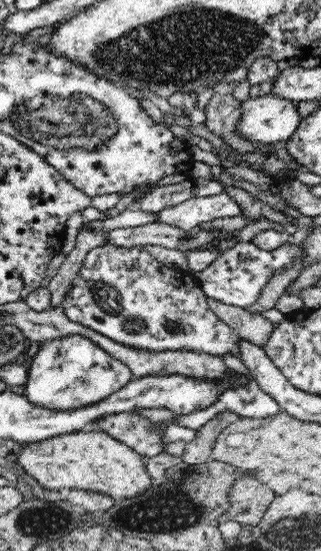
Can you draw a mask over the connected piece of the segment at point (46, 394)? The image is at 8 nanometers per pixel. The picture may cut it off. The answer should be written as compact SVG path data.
M78 333L39 342L30 360L23 396L34 406L51 411L75 411L102 402L134 379L127 365Z

